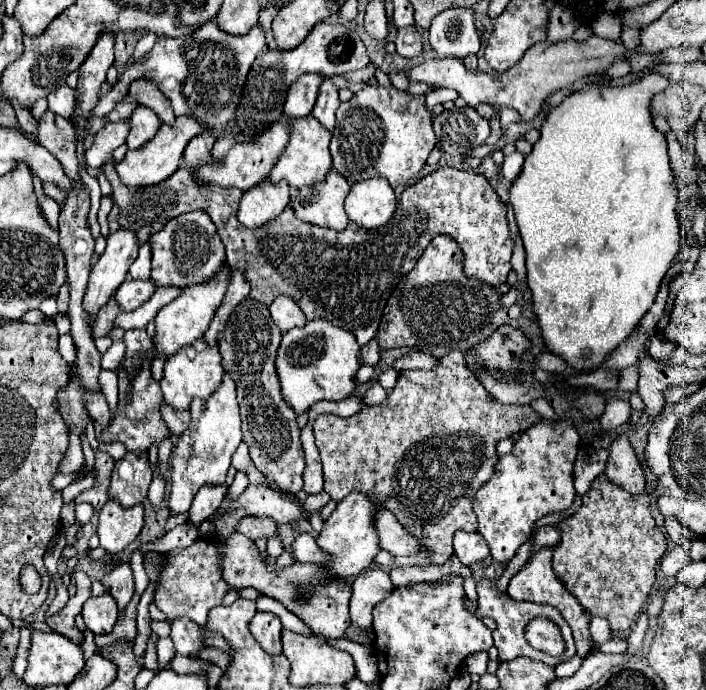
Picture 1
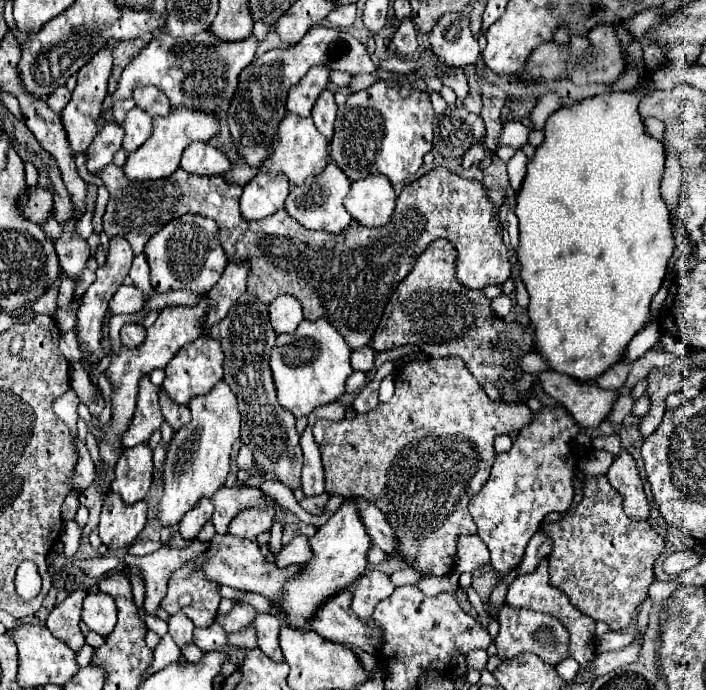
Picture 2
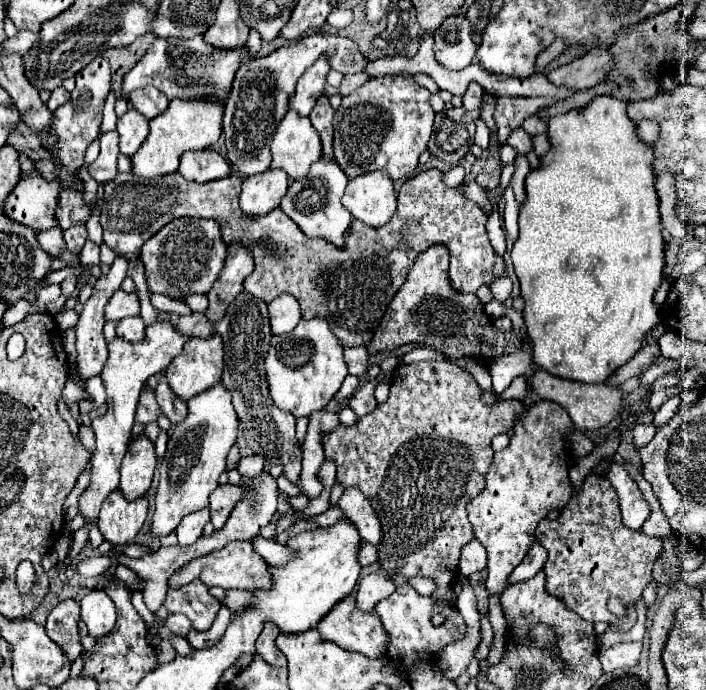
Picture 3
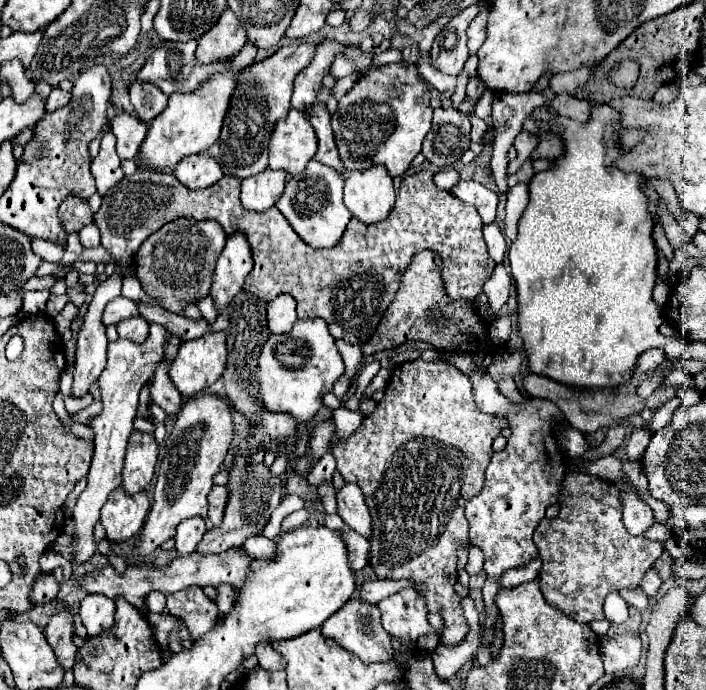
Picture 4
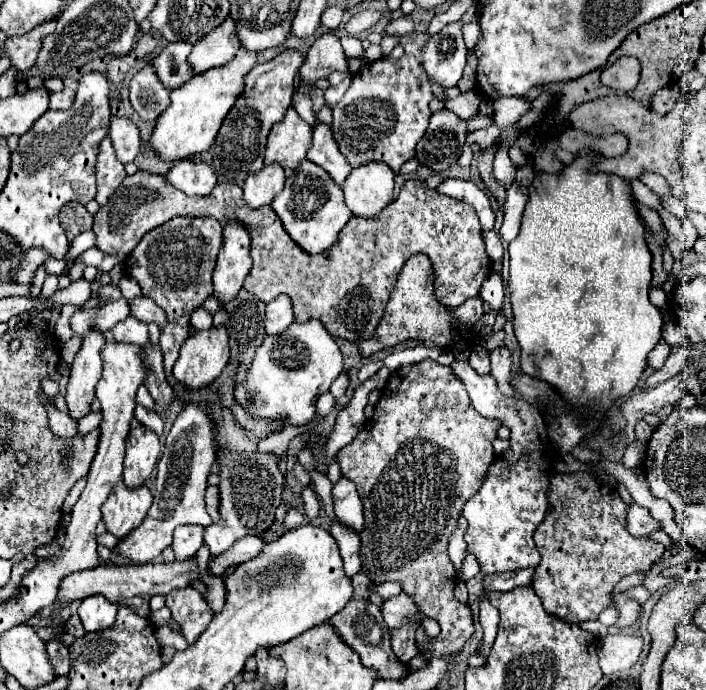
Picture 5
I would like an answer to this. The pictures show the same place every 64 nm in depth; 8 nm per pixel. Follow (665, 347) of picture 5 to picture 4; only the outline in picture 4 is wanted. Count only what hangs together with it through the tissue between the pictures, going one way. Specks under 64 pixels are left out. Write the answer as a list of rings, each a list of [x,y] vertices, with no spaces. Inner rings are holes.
[[[650,348],[646,352],[640,354],[638,362],[636,362],[636,368],[634,368],[634,374],[640,374],[640,372],[652,372],[656,370],[662,362],[666,360],[664,352],[660,348]]]

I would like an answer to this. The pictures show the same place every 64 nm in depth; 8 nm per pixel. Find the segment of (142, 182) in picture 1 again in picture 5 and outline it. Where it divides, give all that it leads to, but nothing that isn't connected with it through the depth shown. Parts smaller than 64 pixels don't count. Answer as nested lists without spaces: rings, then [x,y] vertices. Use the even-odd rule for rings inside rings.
[[[240,48],[232,62],[220,68],[212,68],[204,74],[198,74],[182,88],[172,90],[170,94],[172,102],[160,114],[160,118],[156,118],[156,126],[150,136],[150,148],[158,154],[158,158],[164,162],[178,162],[208,150],[214,144],[222,120],[226,118],[228,110],[234,106],[236,96],[244,90],[244,78],[254,68],[254,64],[256,64],[256,54],[248,52],[246,48]]]

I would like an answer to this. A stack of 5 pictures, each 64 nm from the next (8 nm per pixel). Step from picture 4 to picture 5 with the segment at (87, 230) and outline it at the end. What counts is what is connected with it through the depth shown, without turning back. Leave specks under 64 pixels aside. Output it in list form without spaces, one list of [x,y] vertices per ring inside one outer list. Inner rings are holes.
[[[92,230],[78,234],[78,236],[74,238],[68,254],[66,254],[66,256],[68,256],[68,264],[72,264],[78,254],[82,254],[84,250],[88,250],[88,248],[92,248],[92,246],[96,246],[96,234],[94,234]]]

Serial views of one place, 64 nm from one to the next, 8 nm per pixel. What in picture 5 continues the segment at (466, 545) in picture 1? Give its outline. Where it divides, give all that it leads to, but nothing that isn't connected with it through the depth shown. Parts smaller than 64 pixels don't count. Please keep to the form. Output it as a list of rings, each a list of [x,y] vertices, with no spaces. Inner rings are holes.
[[[466,554],[466,560],[464,560],[464,570],[462,570],[460,578],[462,578],[462,580],[468,580],[468,578],[476,576],[478,572],[480,572],[480,566],[478,566],[478,560],[476,560],[476,556],[472,556],[472,554]]]

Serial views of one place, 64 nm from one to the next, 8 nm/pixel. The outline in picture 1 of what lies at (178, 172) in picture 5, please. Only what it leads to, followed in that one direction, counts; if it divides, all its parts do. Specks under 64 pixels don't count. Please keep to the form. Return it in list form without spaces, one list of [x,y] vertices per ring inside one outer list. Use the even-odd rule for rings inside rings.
[[[204,132],[204,134],[200,134],[200,136],[194,136],[194,138],[188,142],[186,150],[184,150],[184,160],[186,160],[186,164],[188,164],[190,168],[196,168],[198,164],[208,162],[208,160],[210,160],[208,154],[210,154],[214,142],[216,142],[216,136],[214,136],[212,132]]]

